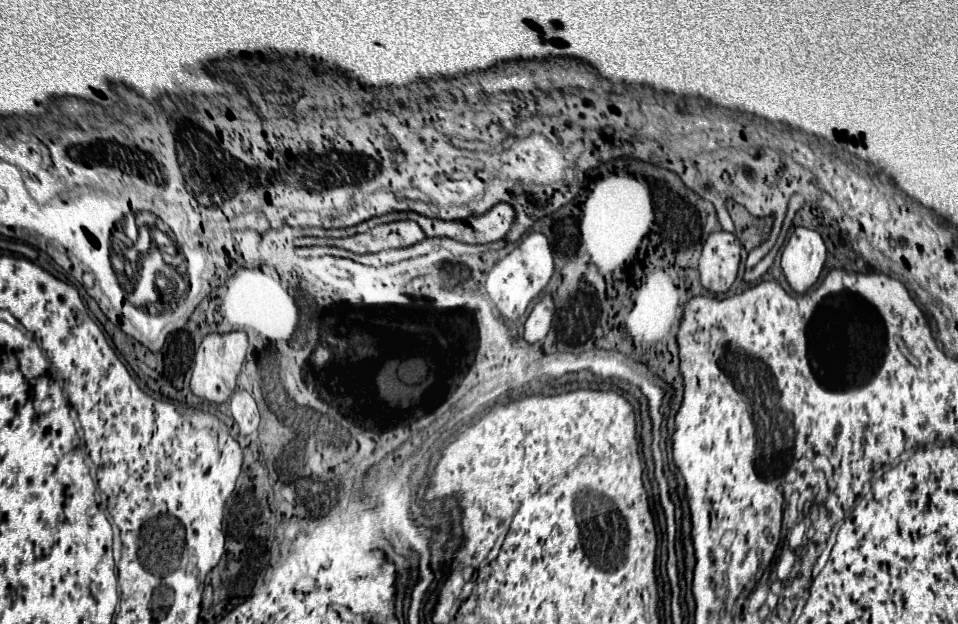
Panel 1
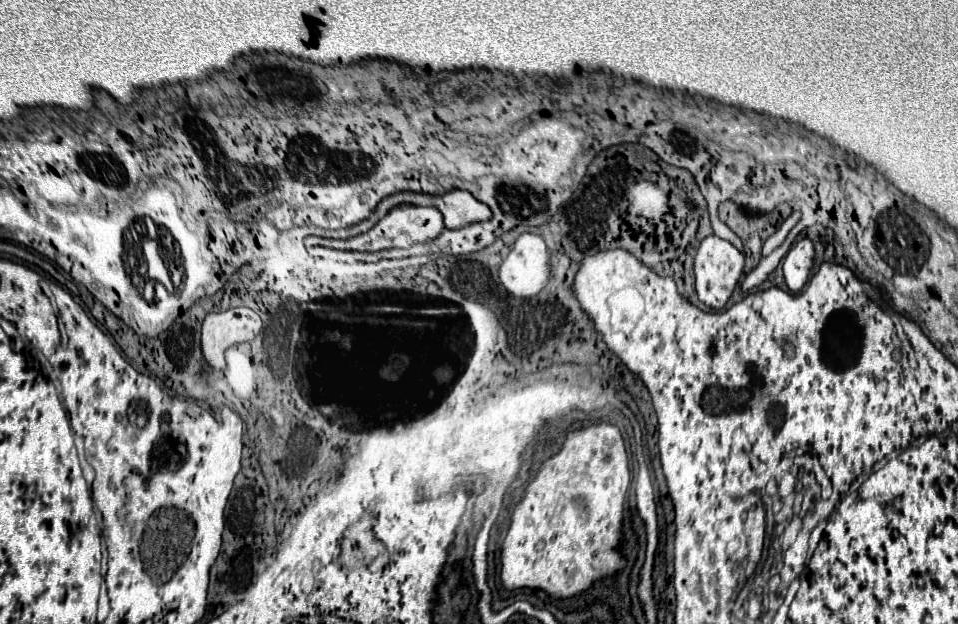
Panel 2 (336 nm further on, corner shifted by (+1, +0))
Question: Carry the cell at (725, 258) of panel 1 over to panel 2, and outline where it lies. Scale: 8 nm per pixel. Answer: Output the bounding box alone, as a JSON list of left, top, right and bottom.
[695,236,745,308]

